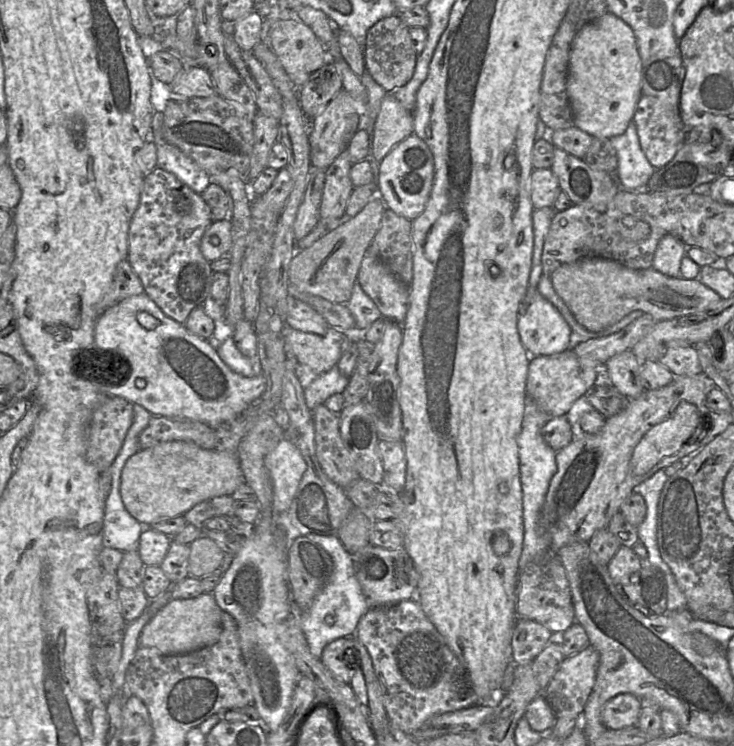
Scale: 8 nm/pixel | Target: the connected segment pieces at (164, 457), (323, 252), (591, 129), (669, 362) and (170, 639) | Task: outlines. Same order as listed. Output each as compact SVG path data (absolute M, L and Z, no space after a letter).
M169 441L141 449L125 463L120 494L126 510L144 527L183 515L196 504L232 495L245 482L237 454L206 450L187 441Z
M376 196L356 216L346 218L311 247L297 252L289 267L289 285L301 292L346 305L357 281L364 254L379 230L386 209L383 200Z
M608 11L584 25L571 44L566 83L574 126L595 138L623 134L643 95L642 68L634 32L622 19Z
M670 342L658 362L668 368L674 376L695 376L702 374L698 353L687 342Z
M204 592L192 599L171 599L143 627L139 645L165 655L186 654L215 644L221 632L222 610L213 594Z

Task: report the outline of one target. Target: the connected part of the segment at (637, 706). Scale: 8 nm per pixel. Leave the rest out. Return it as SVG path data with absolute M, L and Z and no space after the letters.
M630 693L609 699L601 710L601 721L607 729L636 726L642 707L640 698Z

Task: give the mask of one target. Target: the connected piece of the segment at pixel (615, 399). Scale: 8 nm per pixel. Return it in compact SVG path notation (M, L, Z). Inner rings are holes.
M594 385L583 398L583 402L596 409L607 419L625 410L630 399L612 385Z

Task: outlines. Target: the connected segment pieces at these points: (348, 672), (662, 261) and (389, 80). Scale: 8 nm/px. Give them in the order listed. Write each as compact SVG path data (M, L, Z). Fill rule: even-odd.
M342 637L326 645L321 662L330 672L345 683L350 683L359 662L359 653L353 637Z
M667 234L658 243L652 268L671 277L680 277L680 266L685 255L685 249L695 246L686 246L677 237Z
M398 14L383 18L373 25L367 32L366 44L363 48L365 71L387 92L406 84L412 77L417 54L410 37L410 28Z

